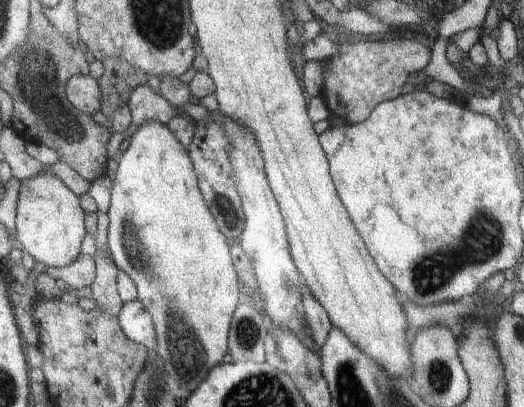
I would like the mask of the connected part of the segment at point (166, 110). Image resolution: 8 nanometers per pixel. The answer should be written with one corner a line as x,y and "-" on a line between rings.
141,85
130,96
128,105
132,110
133,124
128,134
133,134
145,121
156,120
168,124
180,114
180,110
173,106
160,92
155,92
148,85

